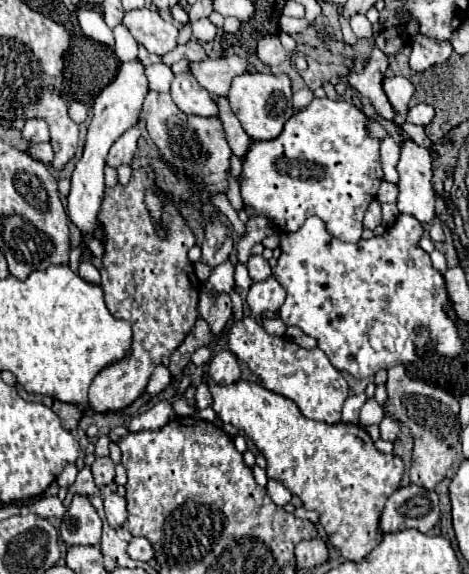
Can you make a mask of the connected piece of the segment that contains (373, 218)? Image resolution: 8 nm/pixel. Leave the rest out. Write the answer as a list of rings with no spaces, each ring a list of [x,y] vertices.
[[[375,199],[367,207],[367,213],[365,213],[365,219],[363,219],[363,227],[365,229],[375,229],[377,225],[381,225],[381,203]]]

